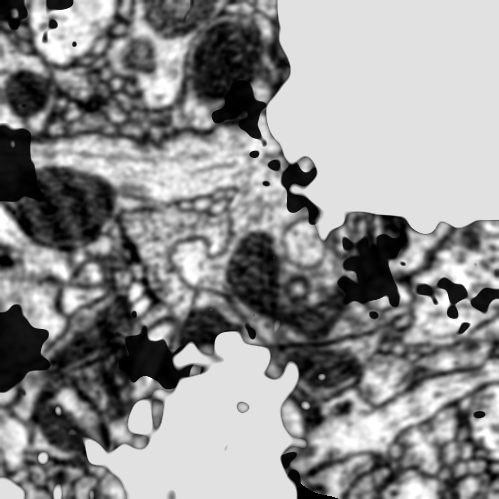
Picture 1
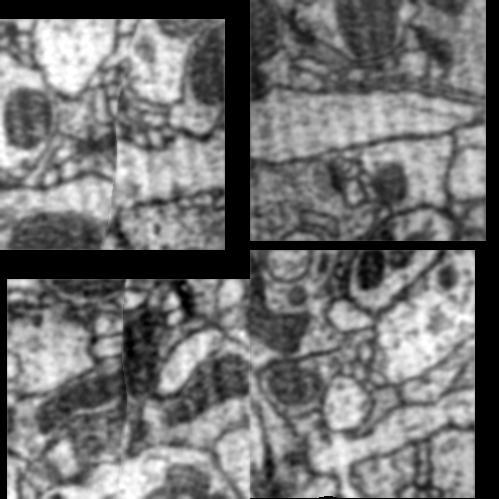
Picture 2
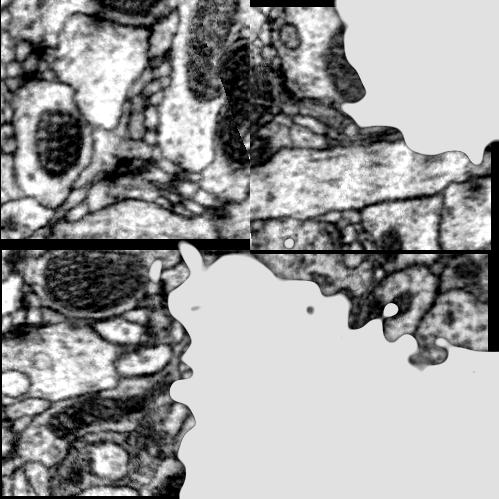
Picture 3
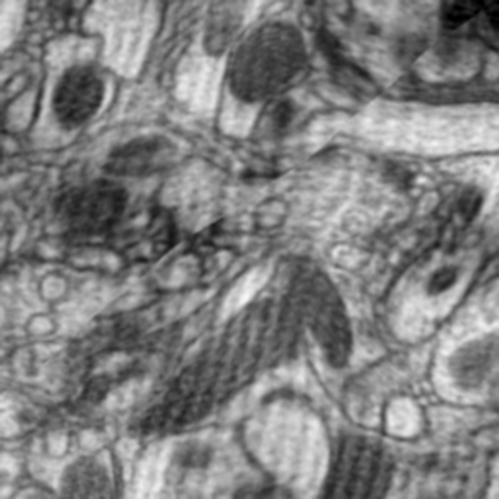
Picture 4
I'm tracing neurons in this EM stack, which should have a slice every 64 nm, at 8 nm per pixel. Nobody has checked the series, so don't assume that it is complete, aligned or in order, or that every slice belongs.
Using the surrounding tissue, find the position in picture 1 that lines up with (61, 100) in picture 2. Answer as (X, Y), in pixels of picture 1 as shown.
(60, 78)

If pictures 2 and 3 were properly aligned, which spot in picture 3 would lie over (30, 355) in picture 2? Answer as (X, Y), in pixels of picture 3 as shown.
(39, 371)

